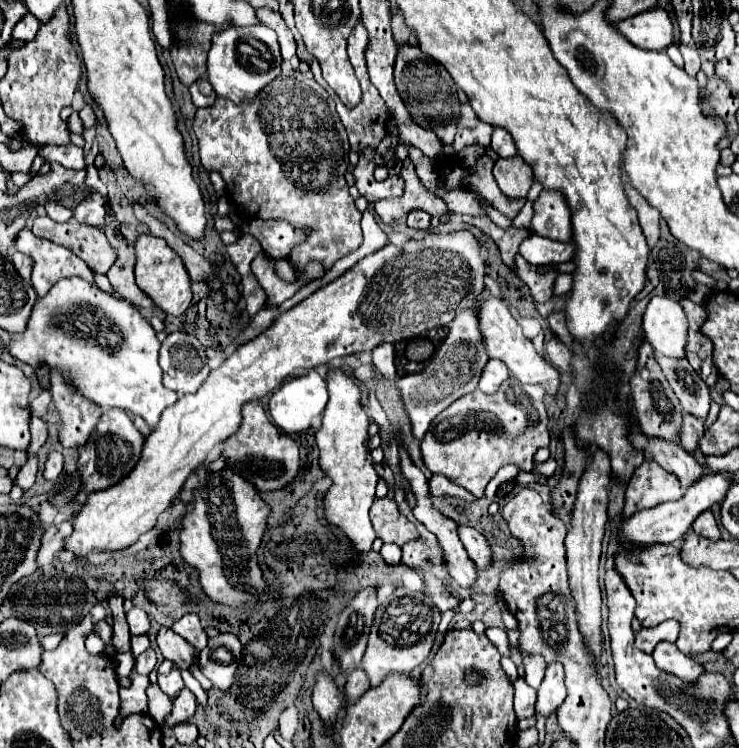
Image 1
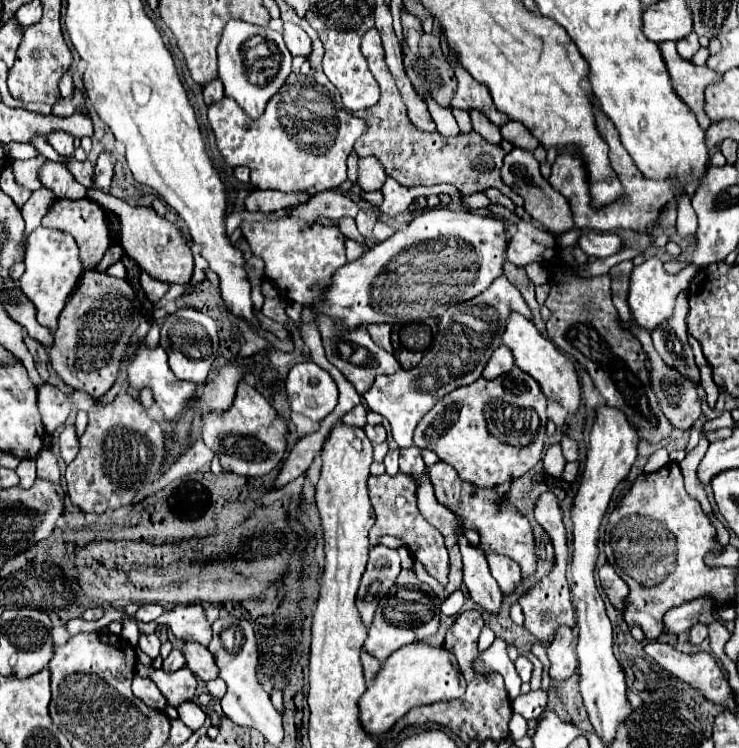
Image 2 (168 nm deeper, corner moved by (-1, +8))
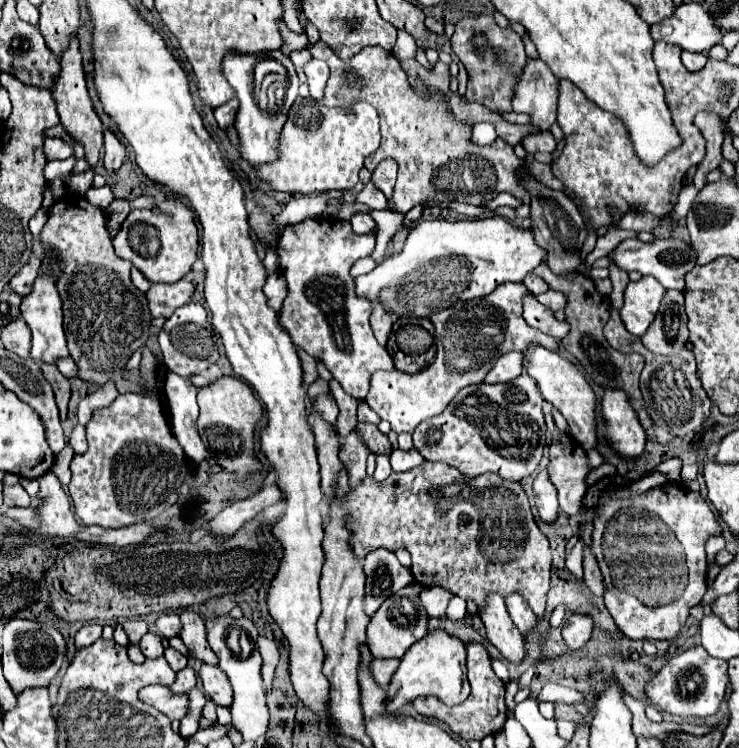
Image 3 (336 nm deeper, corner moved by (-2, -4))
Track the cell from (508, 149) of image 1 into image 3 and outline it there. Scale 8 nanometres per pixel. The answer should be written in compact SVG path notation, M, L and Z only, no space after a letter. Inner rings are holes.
M535 132L535 134L527 134L523 140L521 140L523 148L529 152L529 154L537 154L537 152L553 152L557 148L557 142L553 140L551 132Z

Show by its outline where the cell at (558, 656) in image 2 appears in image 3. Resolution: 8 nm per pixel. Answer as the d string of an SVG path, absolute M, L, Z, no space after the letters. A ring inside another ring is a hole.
M579 614L569 616L569 618L565 620L563 628L561 628L563 642L565 642L567 650L569 650L569 652L581 650L581 648L589 642L591 630L593 630L593 620L591 620L589 616L579 616Z

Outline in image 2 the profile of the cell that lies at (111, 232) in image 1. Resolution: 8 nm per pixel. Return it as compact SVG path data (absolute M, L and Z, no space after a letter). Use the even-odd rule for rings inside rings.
M146 272L140 274L140 286L142 286L142 290L144 290L144 294L146 294L146 298L150 302L158 302L168 292L168 288L170 288L170 284L158 282L150 274L146 274Z

